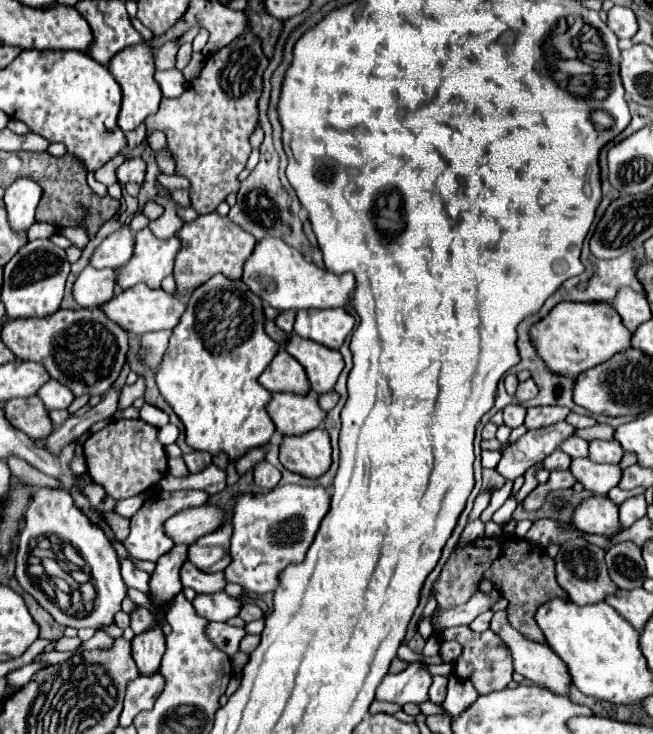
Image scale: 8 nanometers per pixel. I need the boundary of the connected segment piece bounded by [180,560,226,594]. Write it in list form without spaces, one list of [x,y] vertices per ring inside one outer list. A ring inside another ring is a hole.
[[[188,560],[180,568],[180,578],[182,578],[184,586],[194,588],[198,594],[202,594],[202,592],[220,592],[226,586],[222,572],[206,574],[206,572],[198,570],[196,566],[192,566]]]

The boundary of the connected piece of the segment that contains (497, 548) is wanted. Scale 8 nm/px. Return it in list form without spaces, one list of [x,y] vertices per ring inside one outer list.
[[[502,534],[500,538],[478,538],[464,546],[462,550],[456,550],[450,560],[446,562],[440,578],[434,582],[434,592],[438,598],[440,608],[456,608],[470,600],[470,596],[478,590],[478,584],[490,578],[494,586],[502,590],[502,596],[510,602],[506,612],[510,624],[524,634],[528,640],[546,644],[542,630],[536,624],[536,610],[540,604],[552,600],[552,598],[568,598],[568,594],[556,584],[556,570],[554,560],[546,554],[544,548],[534,546],[518,536]]]

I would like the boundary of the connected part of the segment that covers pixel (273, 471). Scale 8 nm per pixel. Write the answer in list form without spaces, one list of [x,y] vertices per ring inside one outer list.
[[[262,460],[254,466],[254,482],[260,486],[260,488],[266,488],[266,490],[272,490],[280,480],[280,474],[278,474],[278,468],[272,466],[270,462]]]

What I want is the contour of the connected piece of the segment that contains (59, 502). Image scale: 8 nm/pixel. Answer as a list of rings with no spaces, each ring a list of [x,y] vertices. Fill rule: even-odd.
[[[38,488],[26,508],[26,514],[24,514],[24,528],[20,532],[20,542],[18,542],[18,552],[16,552],[16,578],[20,582],[20,586],[36,598],[36,602],[48,610],[54,620],[58,624],[64,624],[64,626],[74,626],[74,628],[100,628],[104,624],[112,624],[114,620],[114,614],[120,610],[120,602],[126,598],[126,584],[122,582],[122,576],[120,576],[120,562],[118,562],[118,556],[116,556],[116,550],[114,546],[110,544],[110,540],[106,538],[104,530],[100,526],[96,526],[76,504],[74,504],[74,498],[70,496],[68,490],[60,490],[60,488]],[[38,534],[54,534],[58,538],[62,538],[64,542],[72,544],[78,554],[86,560],[86,566],[90,570],[90,578],[92,578],[92,584],[96,588],[96,598],[94,598],[94,610],[84,616],[84,618],[78,618],[78,616],[68,616],[66,612],[62,612],[58,608],[58,604],[50,602],[50,598],[30,582],[28,578],[28,554],[30,554],[30,542],[38,538]]]

